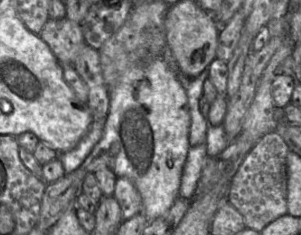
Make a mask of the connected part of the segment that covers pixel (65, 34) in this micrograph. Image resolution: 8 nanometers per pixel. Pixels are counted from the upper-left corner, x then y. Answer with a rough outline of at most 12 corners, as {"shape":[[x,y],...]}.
{"shape":[[49,18],[39,37],[61,64],[87,45],[81,25]]}

